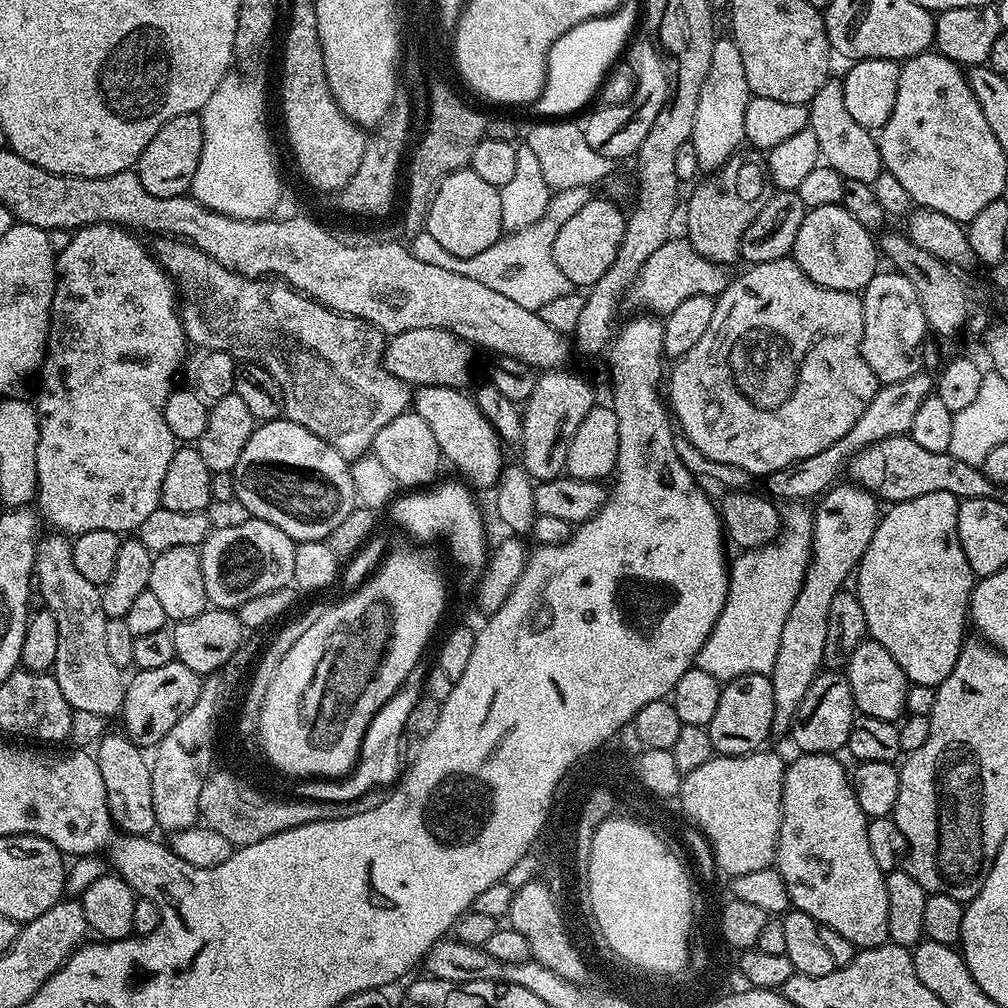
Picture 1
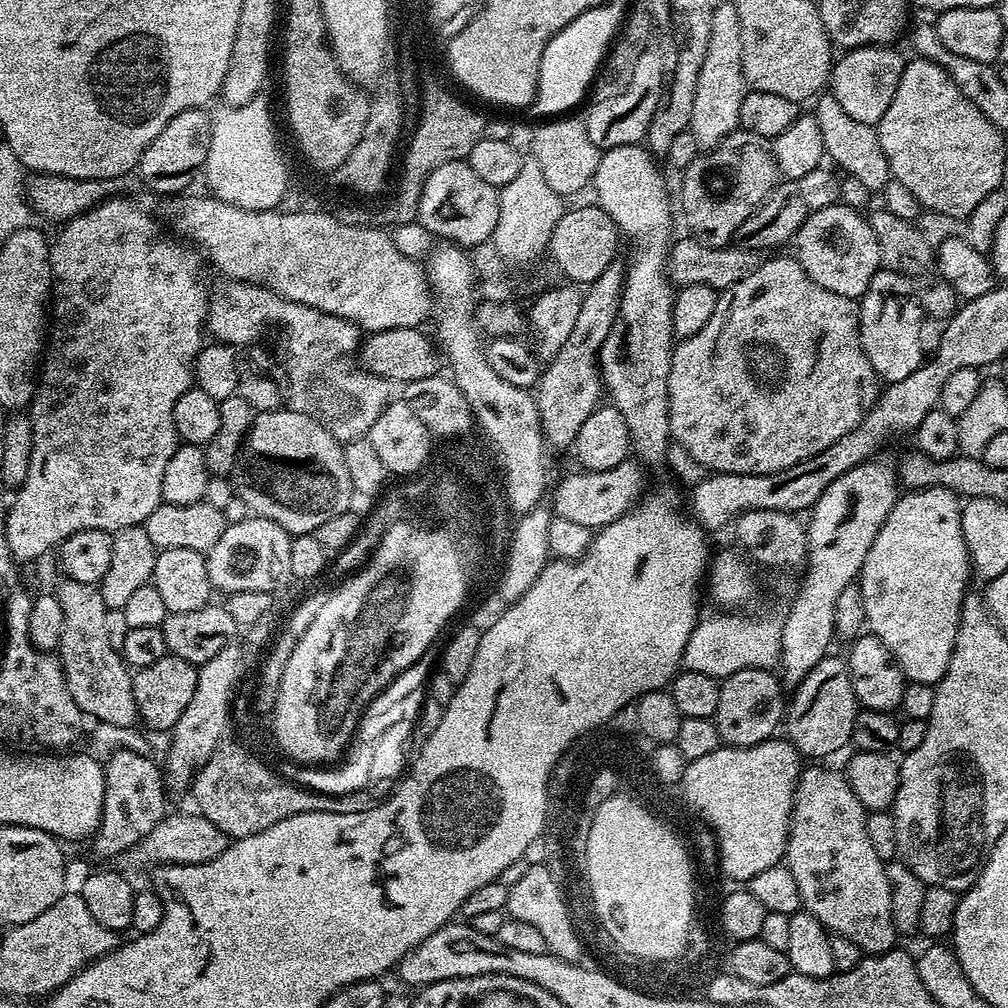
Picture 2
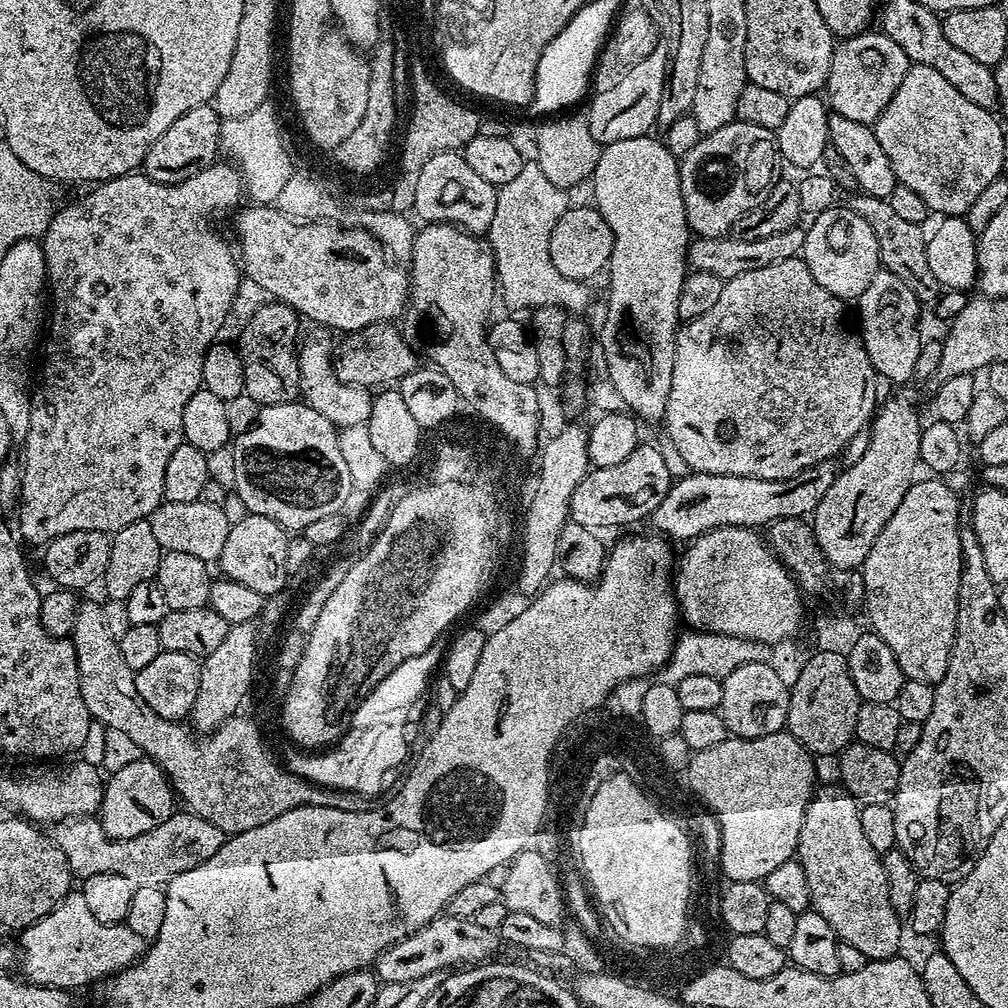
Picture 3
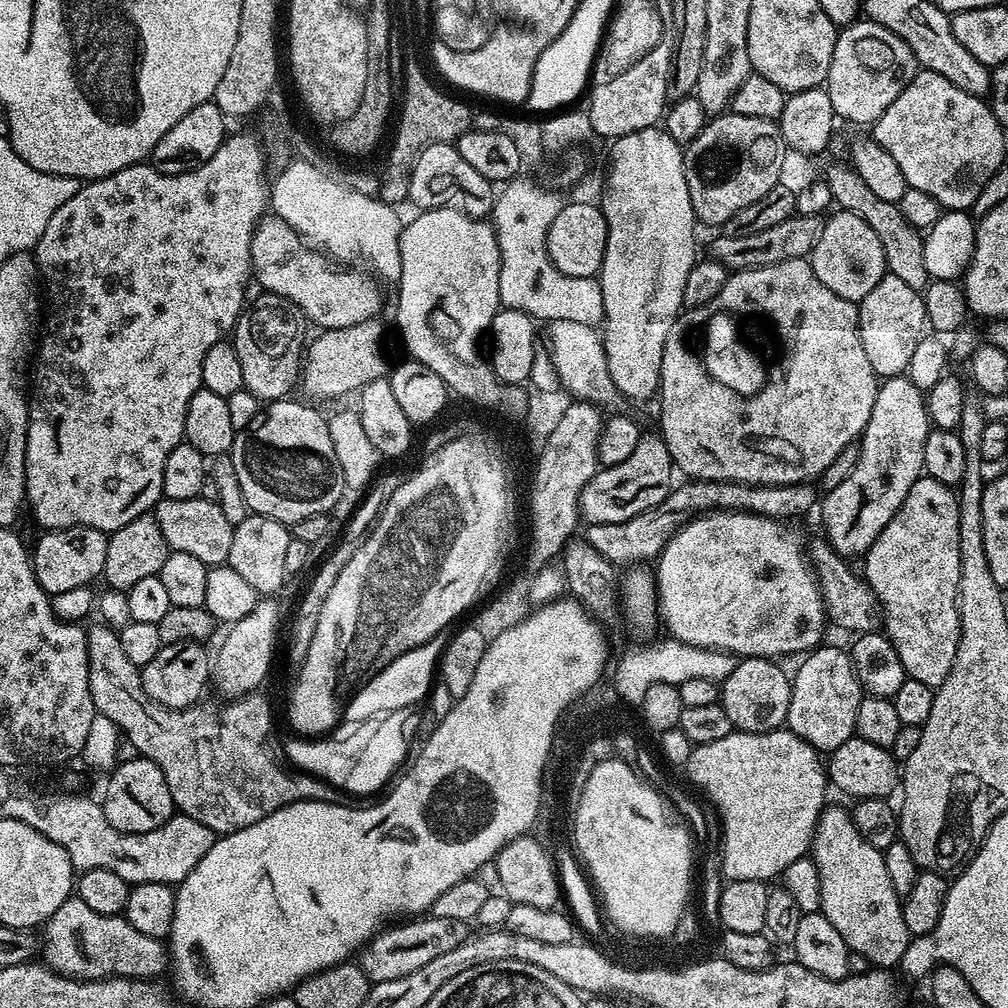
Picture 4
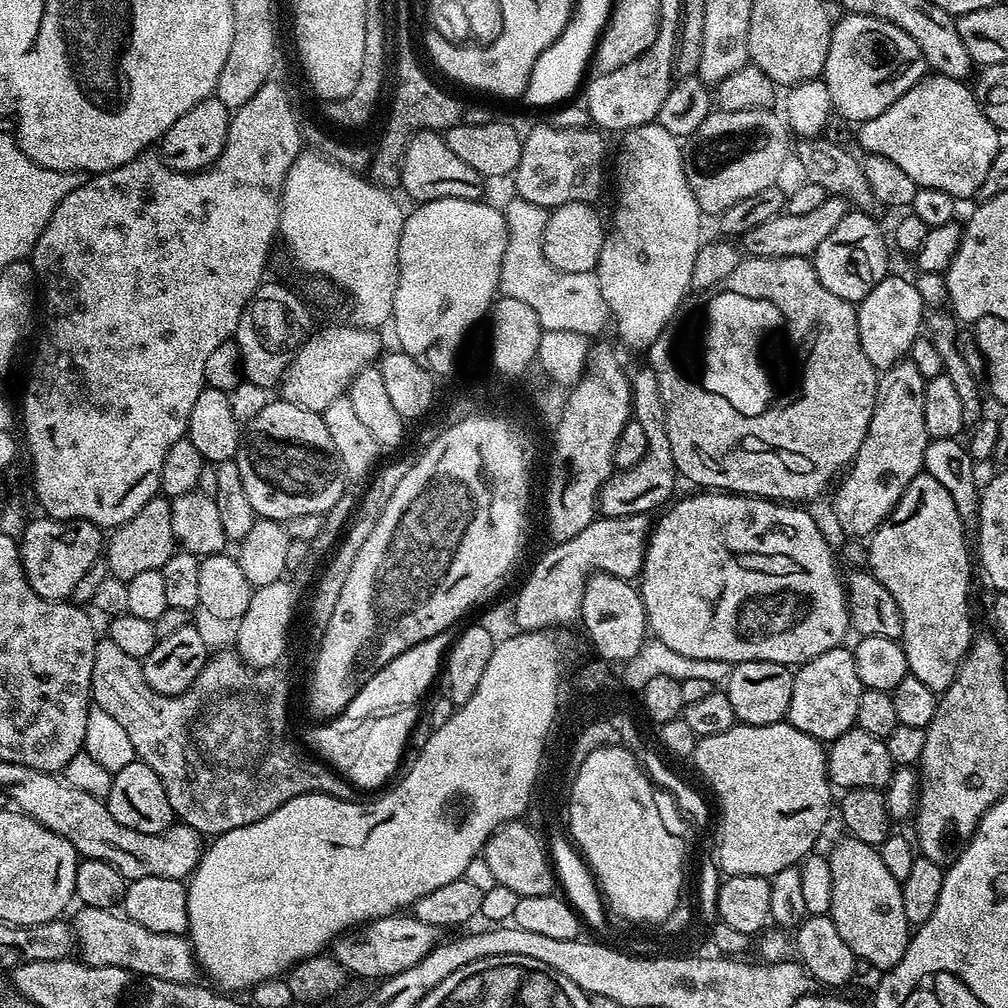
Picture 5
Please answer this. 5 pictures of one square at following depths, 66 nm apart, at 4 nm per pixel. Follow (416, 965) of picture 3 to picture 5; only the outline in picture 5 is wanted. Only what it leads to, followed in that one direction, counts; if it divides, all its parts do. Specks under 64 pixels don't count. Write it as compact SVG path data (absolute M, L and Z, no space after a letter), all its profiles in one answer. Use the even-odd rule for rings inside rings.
M411 914L380 916L363 925L361 932L364 933L353 944L348 938L337 939L334 955L353 977L365 976L373 982L398 974L402 970L410 970L414 962L422 962L422 958L426 958L426 954L430 954L430 950L438 943L438 930L426 922L418 922Z

